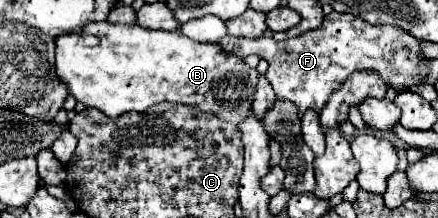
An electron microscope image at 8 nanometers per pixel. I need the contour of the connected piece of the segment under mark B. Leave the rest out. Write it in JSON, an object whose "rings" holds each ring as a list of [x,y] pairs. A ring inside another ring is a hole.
{"rings":[[[88,23],[80,33],[58,35],[56,43],[56,71],[62,83],[70,89],[70,93],[84,103],[86,107],[102,111],[110,119],[118,119],[128,111],[144,113],[148,107],[172,101],[182,105],[198,107],[202,113],[216,115],[228,123],[242,123],[250,115],[250,107],[254,103],[254,93],[258,87],[260,73],[244,63],[244,57],[224,51],[220,45],[194,43],[180,31],[152,31],[142,29],[138,25],[118,25],[118,23]]]}

